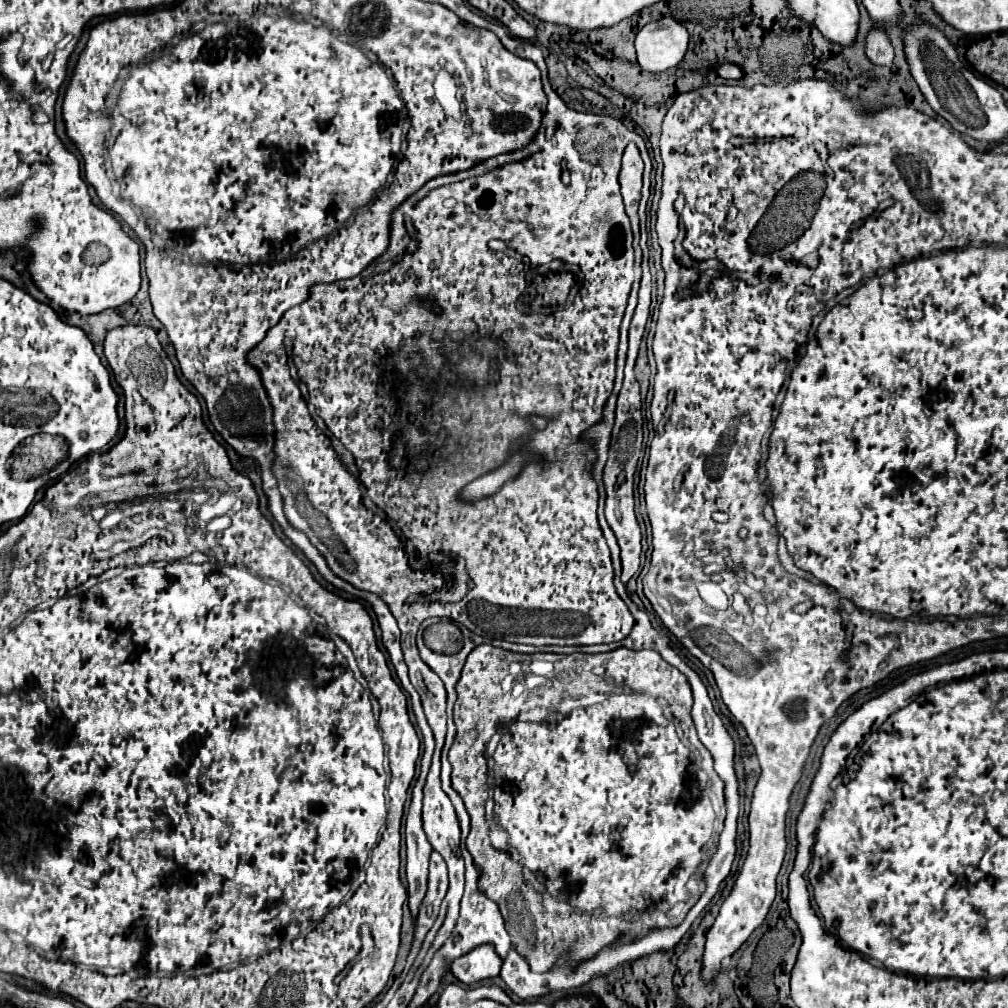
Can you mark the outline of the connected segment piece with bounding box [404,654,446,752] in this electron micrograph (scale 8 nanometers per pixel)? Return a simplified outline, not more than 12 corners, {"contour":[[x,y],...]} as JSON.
{"contour":[[410,660],[410,682],[420,694],[426,720],[442,752],[446,690],[422,660]]}

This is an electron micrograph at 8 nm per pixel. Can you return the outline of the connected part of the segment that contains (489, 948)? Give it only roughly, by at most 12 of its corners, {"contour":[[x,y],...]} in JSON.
{"contour":[[482,944],[452,962],[452,974],[472,984],[498,976],[502,958]]}

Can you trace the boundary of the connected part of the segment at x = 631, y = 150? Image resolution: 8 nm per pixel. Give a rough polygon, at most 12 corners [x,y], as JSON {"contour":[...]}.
{"contour":[[636,144],[622,158],[622,186],[626,214],[638,226],[638,202],[644,162]]}

